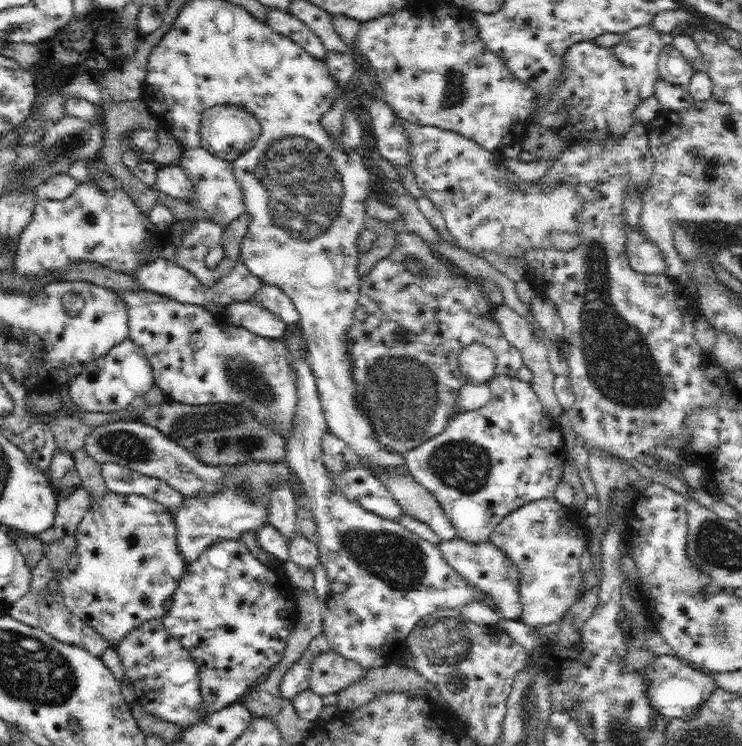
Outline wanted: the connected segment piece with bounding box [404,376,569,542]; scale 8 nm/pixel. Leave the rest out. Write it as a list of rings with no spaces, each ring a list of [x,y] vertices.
[[[498,376],[492,378],[489,382],[491,390],[491,399],[480,408],[471,411],[462,411],[448,423],[446,430],[443,433],[437,434],[435,437],[429,438],[424,444],[410,449],[404,454],[405,465],[414,477],[418,484],[422,485],[426,490],[432,492],[436,500],[442,505],[446,516],[455,528],[455,533],[458,538],[462,538],[468,542],[486,542],[489,540],[491,532],[495,529],[500,521],[508,516],[514,509],[528,504],[528,502],[542,500],[542,498],[554,497],[556,486],[562,481],[562,471],[566,460],[569,459],[568,453],[565,450],[565,443],[559,434],[559,427],[555,420],[543,412],[542,403],[539,401],[537,394],[531,387],[530,382],[524,382],[516,377]]]

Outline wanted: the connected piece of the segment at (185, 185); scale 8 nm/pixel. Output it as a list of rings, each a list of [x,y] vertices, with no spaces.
[[[180,165],[158,166],[154,187],[172,198],[182,198],[186,202],[190,202],[193,195],[192,180]]]

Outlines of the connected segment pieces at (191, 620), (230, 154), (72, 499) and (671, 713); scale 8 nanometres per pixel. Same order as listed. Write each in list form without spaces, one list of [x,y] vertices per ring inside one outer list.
[[[239,539],[213,542],[195,562],[188,563],[187,571],[169,601],[168,610],[160,620],[168,634],[178,639],[198,665],[205,714],[222,711],[236,703],[285,655],[289,636],[296,625],[297,601],[292,590],[288,590],[284,575],[280,569],[265,566]]]
[[[217,105],[207,109],[202,114],[199,131],[201,147],[206,148],[206,150],[217,158],[234,162],[244,152],[252,150],[252,146],[258,140],[261,130],[262,128],[258,123],[258,119],[254,117],[254,114],[233,105]]]
[[[78,486],[72,493],[58,501],[55,519],[51,527],[36,536],[44,543],[51,543],[64,536],[75,534],[80,521],[91,507],[91,502],[90,493]]]
[[[660,655],[644,666],[644,679],[648,683],[647,696],[651,706],[664,718],[690,718],[697,714],[702,704],[713,699],[718,685],[708,674],[684,664],[672,655]]]

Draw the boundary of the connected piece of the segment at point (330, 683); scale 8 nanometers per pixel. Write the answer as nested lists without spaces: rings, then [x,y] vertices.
[[[334,651],[324,652],[310,664],[310,690],[320,697],[338,693],[358,682],[366,669],[354,660],[348,660]]]

